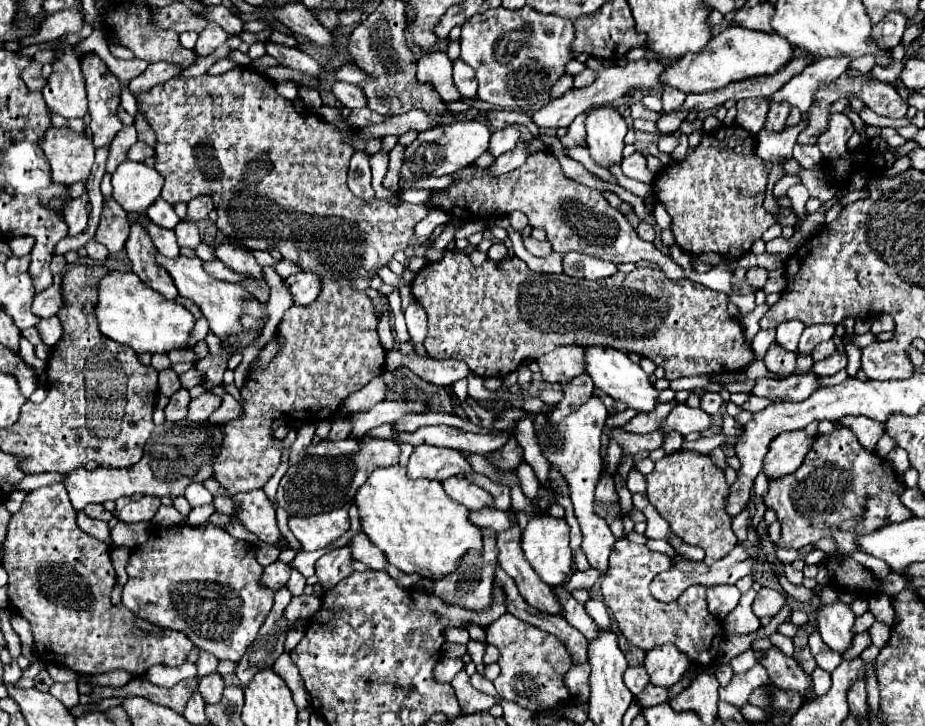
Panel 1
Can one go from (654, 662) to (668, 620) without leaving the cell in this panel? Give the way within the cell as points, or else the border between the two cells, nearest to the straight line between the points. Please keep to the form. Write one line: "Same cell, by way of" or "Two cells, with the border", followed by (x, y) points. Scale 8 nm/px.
Two cells, with the border (645, 653), (662, 644), (674, 644), (674, 646), (678, 647), (678, 650), (687, 654), (694, 667)

